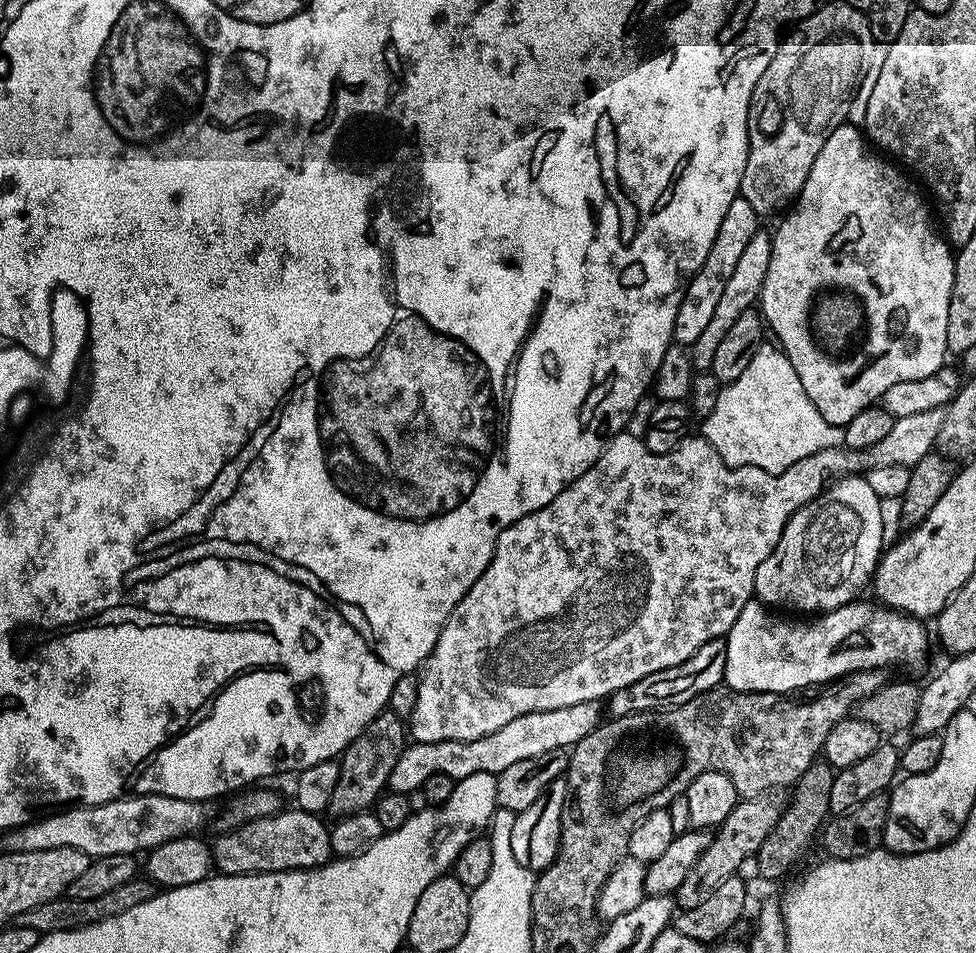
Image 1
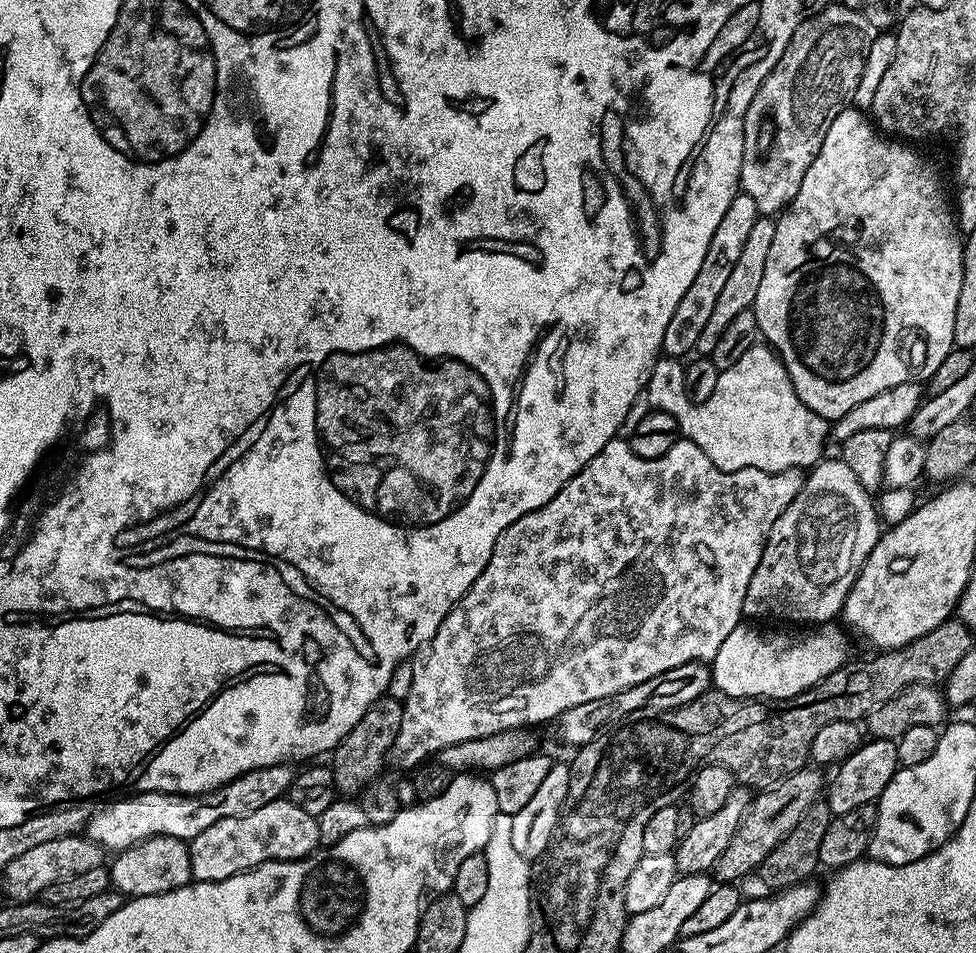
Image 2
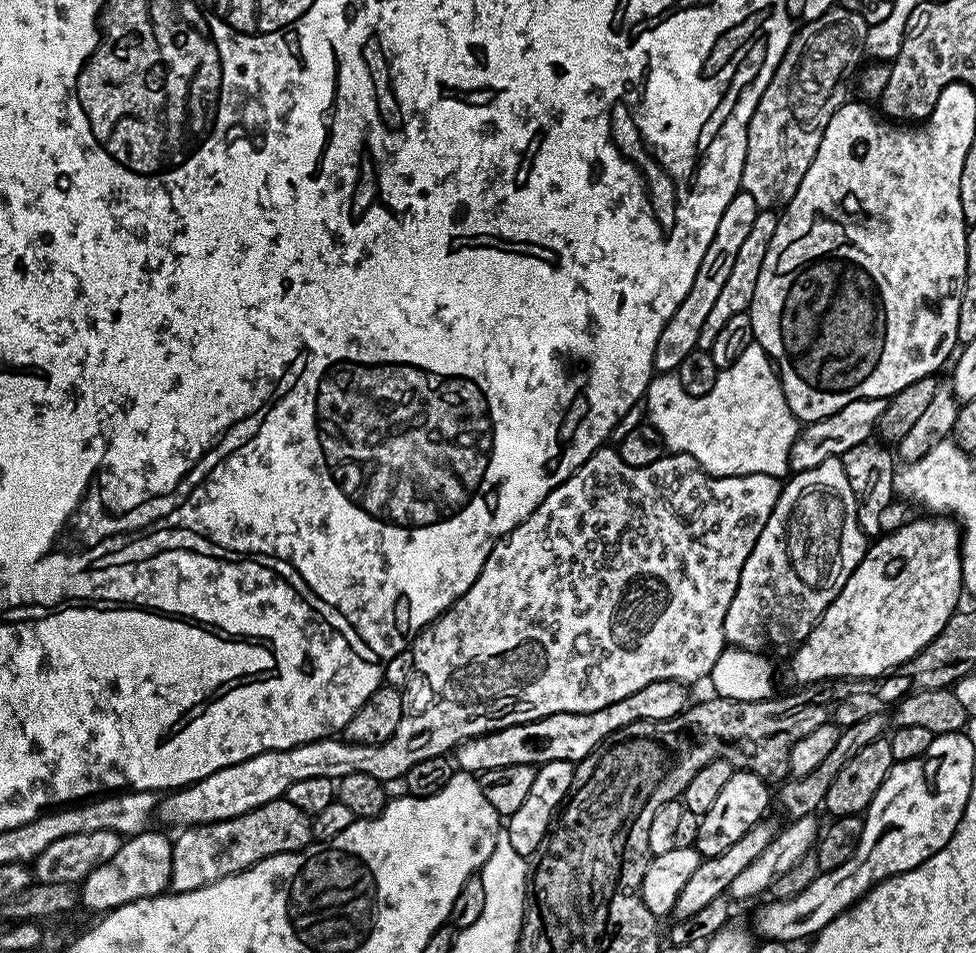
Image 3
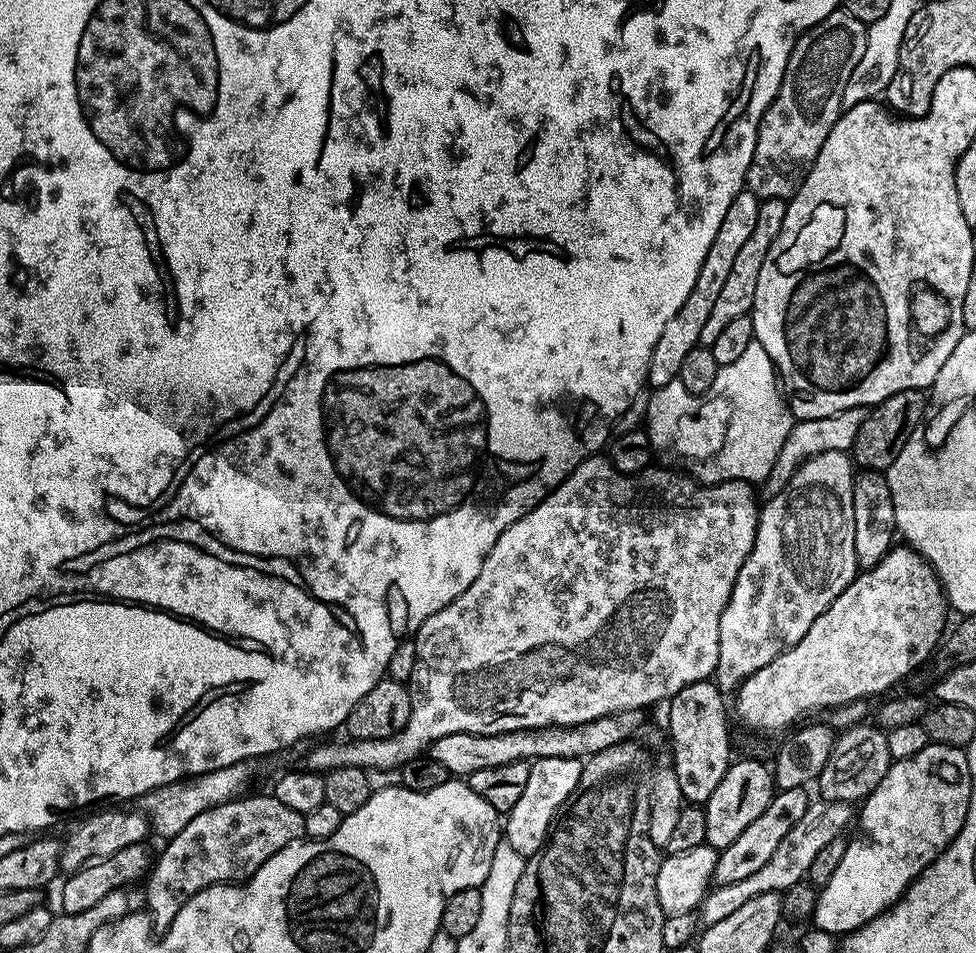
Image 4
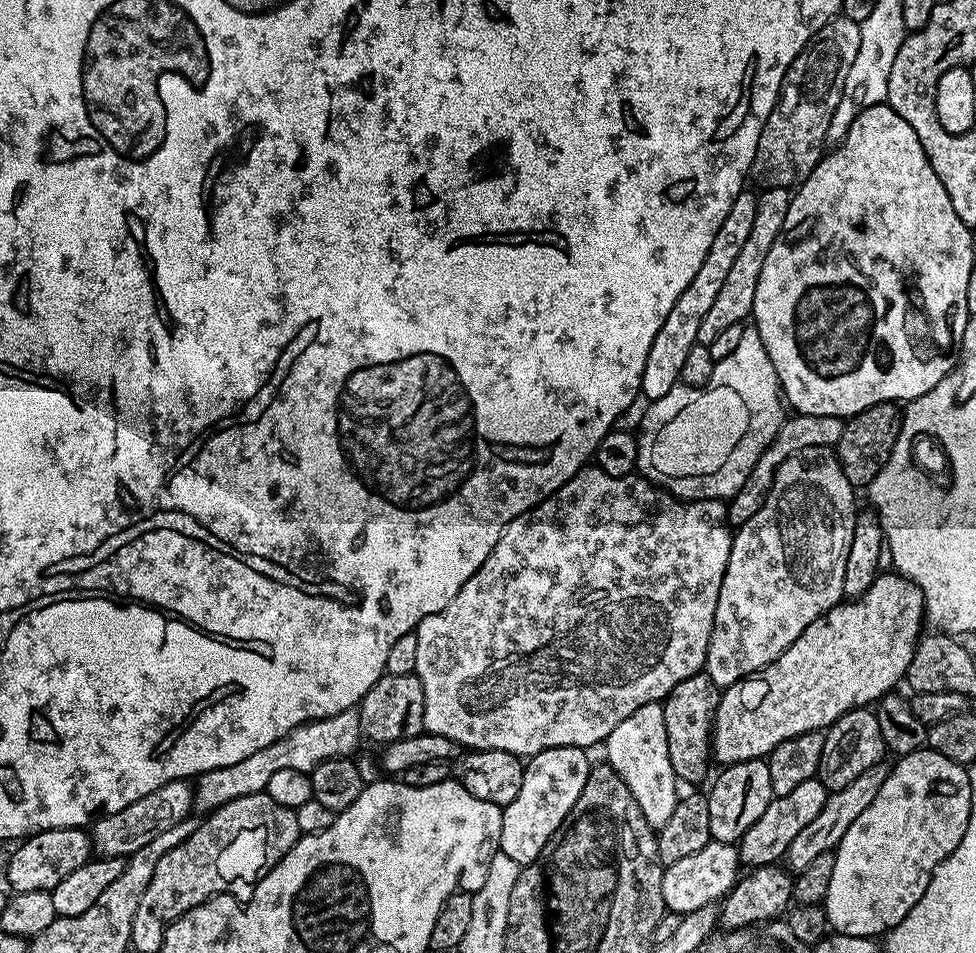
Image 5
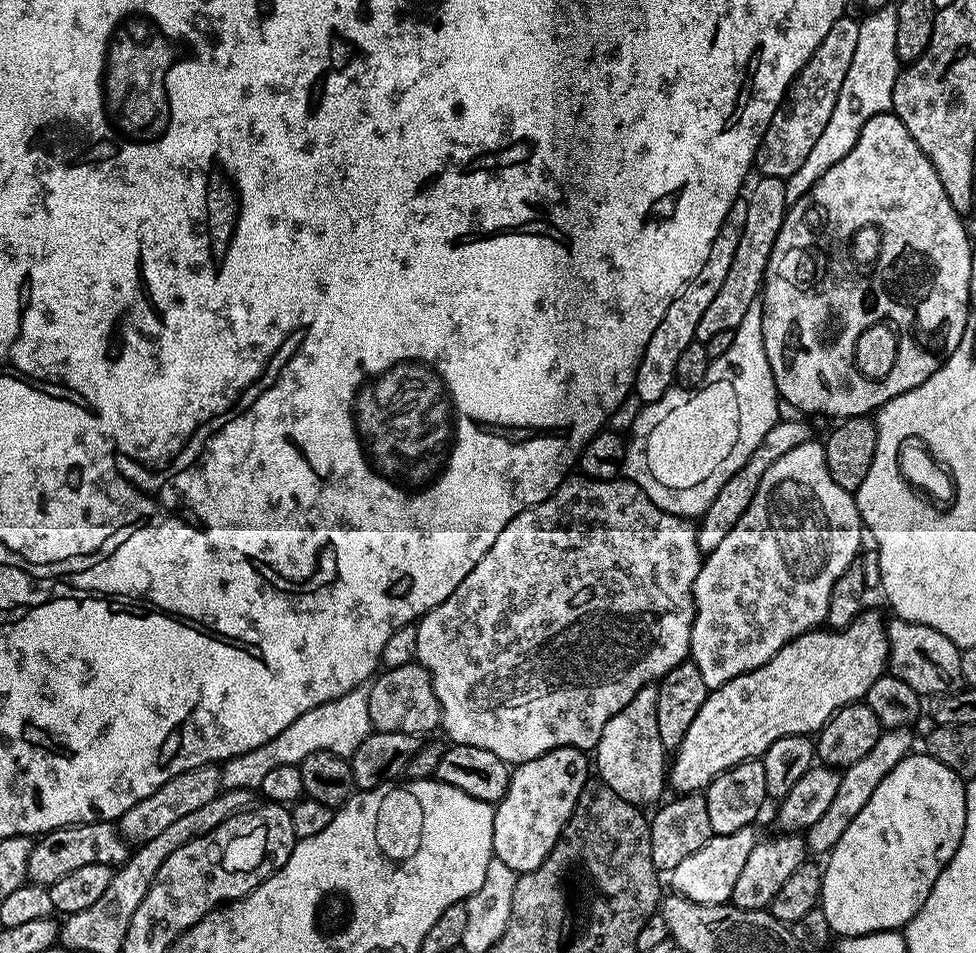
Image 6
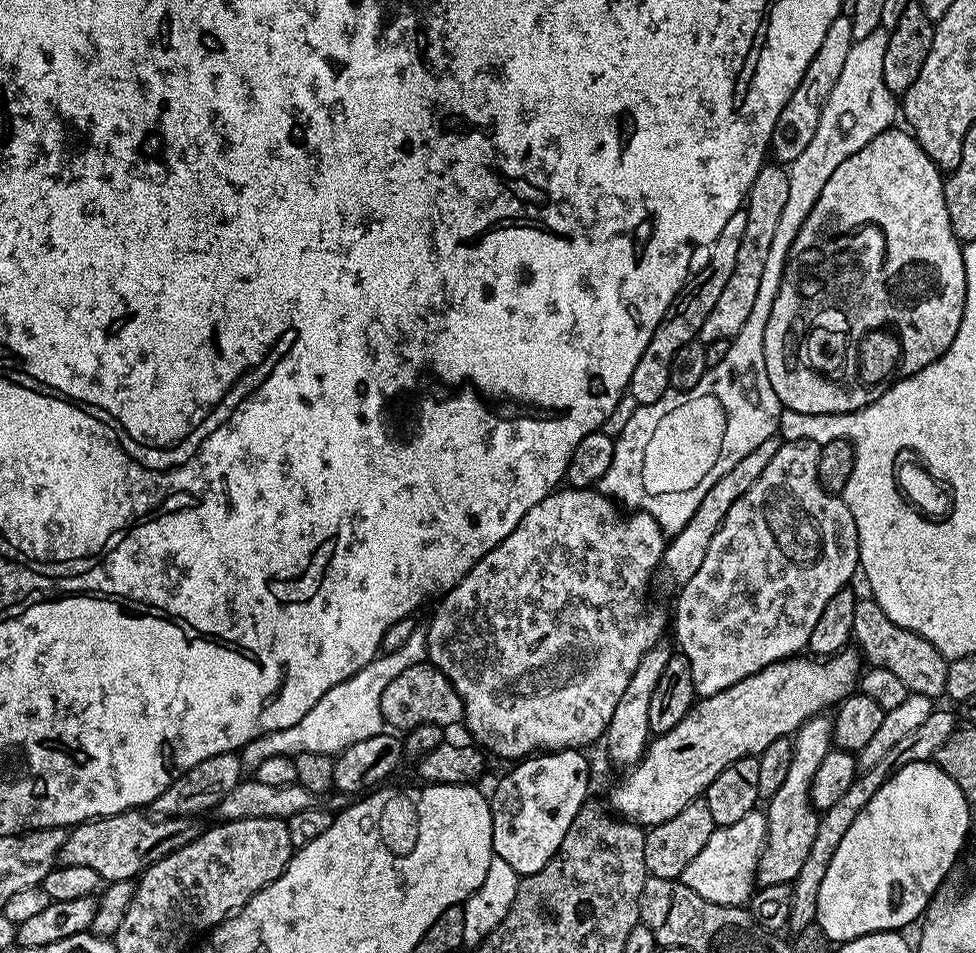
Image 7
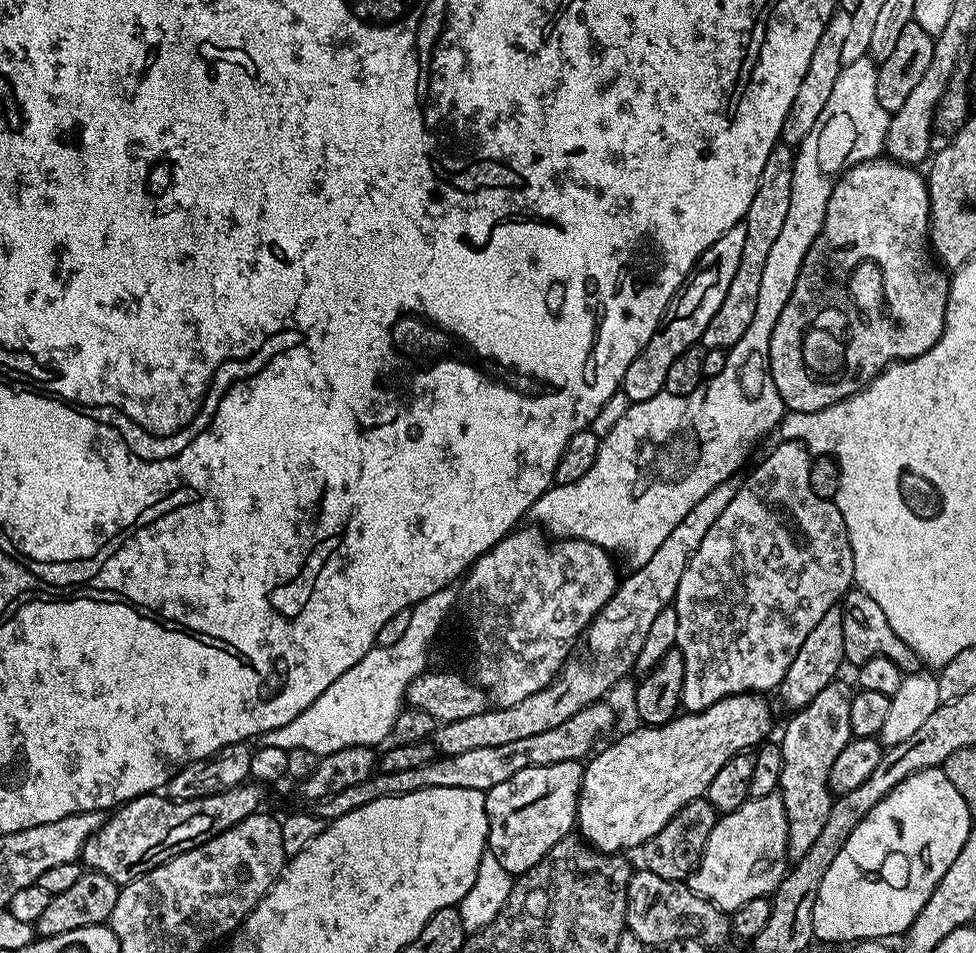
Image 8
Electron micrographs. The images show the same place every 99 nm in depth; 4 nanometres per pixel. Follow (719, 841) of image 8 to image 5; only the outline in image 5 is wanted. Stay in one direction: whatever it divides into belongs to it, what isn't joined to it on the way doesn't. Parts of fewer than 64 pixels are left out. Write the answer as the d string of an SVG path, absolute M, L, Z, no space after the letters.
M710 841L706 846L702 846L702 850L698 850L698 854L690 854L690 858L681 858L679 862L665 867L662 878L662 898L665 909L683 914L698 910L707 904L723 901L736 883L741 868L740 853L736 844Z

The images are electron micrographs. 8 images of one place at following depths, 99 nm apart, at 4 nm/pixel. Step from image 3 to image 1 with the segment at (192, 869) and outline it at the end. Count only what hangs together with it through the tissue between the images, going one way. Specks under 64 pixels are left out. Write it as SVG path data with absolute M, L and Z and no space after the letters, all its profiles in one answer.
M289 806L266 818L251 820L238 828L221 831L216 841L212 840L212 863L217 873L226 876L238 876L253 872L295 872L301 868L320 868L333 859L330 846L330 828L323 824L321 817L315 812L304 812L302 809Z

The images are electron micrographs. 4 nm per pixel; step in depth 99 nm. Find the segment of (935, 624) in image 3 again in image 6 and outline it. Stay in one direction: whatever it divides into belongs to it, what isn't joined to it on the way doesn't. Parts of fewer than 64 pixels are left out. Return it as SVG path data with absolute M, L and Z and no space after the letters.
M865 610L854 618L854 622L850 622L850 626L845 628L837 628L835 630L813 630L804 632L798 638L791 640L786 646L782 646L782 650L778 650L778 654L774 654L774 658L770 658L770 662L766 662L761 668L756 668L753 672L747 672L744 676L734 678L730 682L726 682L720 688L714 688L709 691L706 702L702 702L702 710L698 710L698 714L694 714L694 722L690 722L690 730L686 730L686 738L682 738L682 742L674 750L676 761L670 764L670 784L677 789L680 794L690 792L700 792L707 789L712 783L712 779L720 776L727 770L733 768L736 764L742 763L744 760L754 760L763 757L764 752L774 742L778 742L778 738L783 736L802 736L805 734L819 733L820 729L828 723L829 718L840 709L848 704L854 704L863 701L864 696L870 690L870 686L874 686L874 682L878 682L880 676L885 675L888 668L888 629L886 627L885 617L880 617L878 613Z

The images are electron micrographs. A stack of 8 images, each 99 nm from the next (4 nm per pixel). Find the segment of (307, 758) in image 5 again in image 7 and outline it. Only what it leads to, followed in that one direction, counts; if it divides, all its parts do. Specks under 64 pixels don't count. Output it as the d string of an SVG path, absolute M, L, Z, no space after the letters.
M416 627L414 634L398 650L377 654L372 661L358 674L346 678L346 682L338 682L312 707L303 718L298 718L294 726L286 726L286 730L278 730L270 734L262 734L254 738L246 747L241 748L238 755L240 767L244 770L254 770L266 762L266 758L275 756L297 756L303 752L327 752L339 754L346 746L354 746L354 742L363 742L366 738L374 738L385 727L382 718L382 694L386 686L415 664L425 663L428 655L428 633L423 627Z

